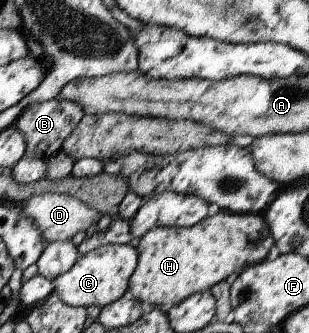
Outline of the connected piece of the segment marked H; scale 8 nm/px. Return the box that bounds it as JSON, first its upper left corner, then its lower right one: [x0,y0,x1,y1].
[128,210,275,308]

